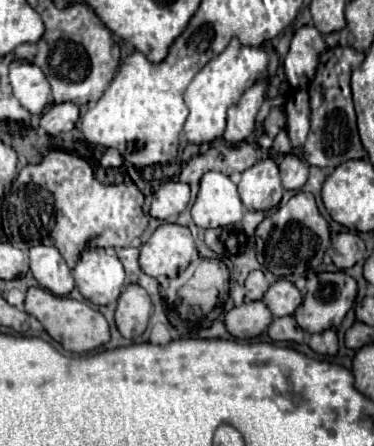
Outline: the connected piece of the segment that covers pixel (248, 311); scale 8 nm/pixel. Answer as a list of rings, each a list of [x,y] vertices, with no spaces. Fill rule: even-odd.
[[[261,300],[243,302],[241,306],[235,306],[225,314],[227,330],[241,340],[259,336],[269,326],[271,320],[273,320],[273,314]]]

